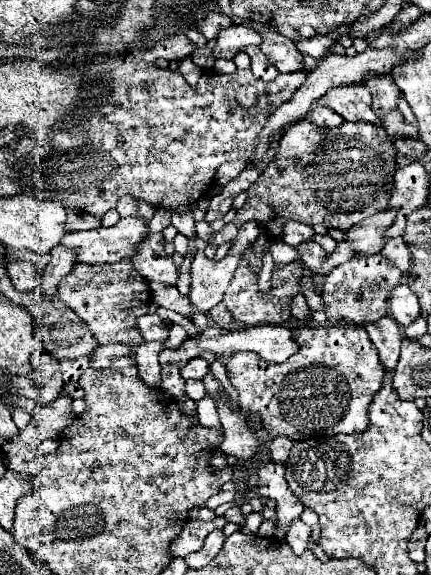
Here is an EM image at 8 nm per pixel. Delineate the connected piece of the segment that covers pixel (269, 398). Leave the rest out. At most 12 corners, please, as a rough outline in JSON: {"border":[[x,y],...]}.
{"border":[[304,326],[300,352],[226,364],[272,438],[364,432],[384,380],[366,330]]}

